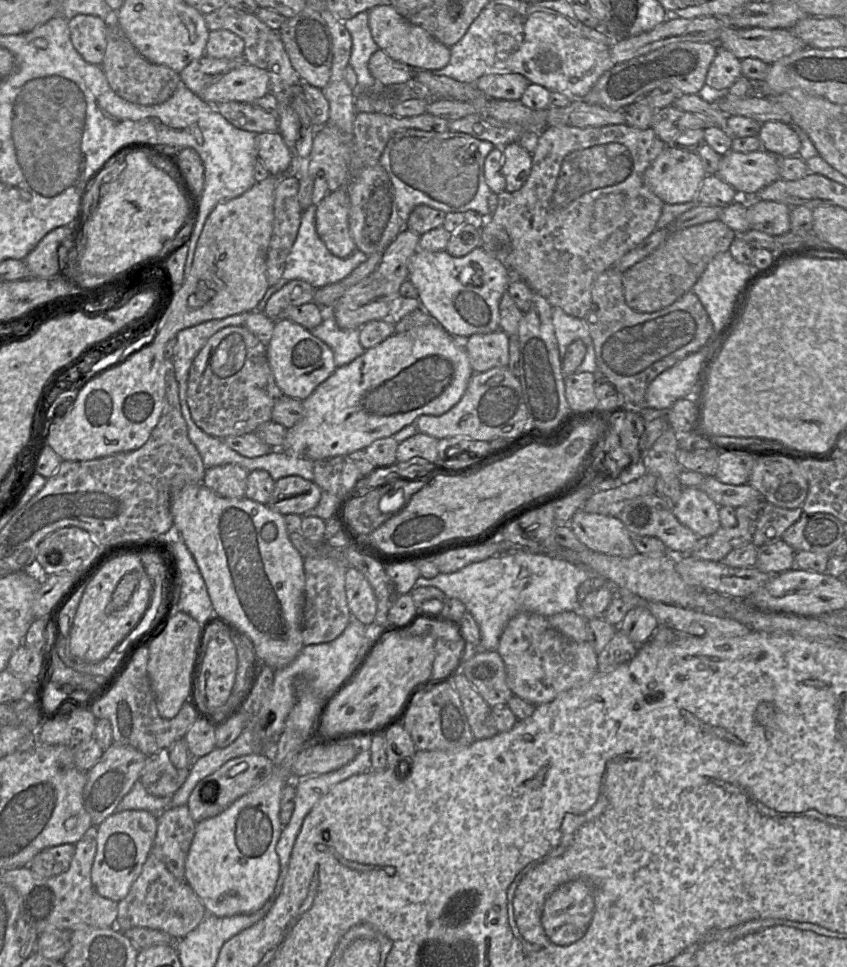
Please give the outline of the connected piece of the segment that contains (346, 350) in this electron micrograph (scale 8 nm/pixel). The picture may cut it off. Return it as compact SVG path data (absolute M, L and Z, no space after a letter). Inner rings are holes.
M329 314L309 332L331 348L336 367L351 363L365 352L359 341L359 329L341 329Z

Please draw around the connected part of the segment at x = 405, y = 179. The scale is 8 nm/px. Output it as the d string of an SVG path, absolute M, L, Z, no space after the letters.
M408 129L396 132L388 141L380 165L388 173L394 189L398 216L404 225L419 205L447 213L476 211L491 217L488 197L491 189L485 182L484 163L495 146L461 132L426 132Z

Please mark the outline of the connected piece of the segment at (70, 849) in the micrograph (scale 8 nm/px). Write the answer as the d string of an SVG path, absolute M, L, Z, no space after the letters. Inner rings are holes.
M61 844L49 847L38 853L30 862L29 868L41 878L49 878L65 872L75 852L75 844Z

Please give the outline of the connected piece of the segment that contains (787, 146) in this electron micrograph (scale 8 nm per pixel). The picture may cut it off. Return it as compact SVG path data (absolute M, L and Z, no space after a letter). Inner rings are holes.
M769 121L762 124L758 138L762 149L777 157L798 156L801 141L794 130L783 122Z

